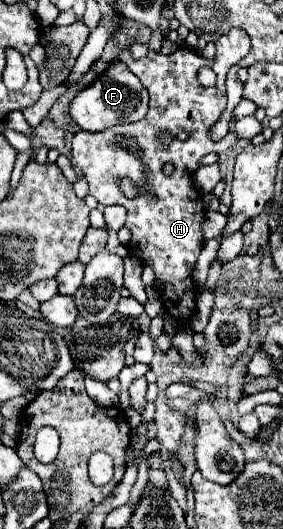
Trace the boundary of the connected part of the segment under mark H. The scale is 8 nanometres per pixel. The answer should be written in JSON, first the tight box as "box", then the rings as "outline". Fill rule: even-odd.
{"box":[71,28,249,318],"outline":[[[233,28],[217,38],[215,60],[205,60],[189,48],[179,48],[175,54],[159,56],[153,60],[133,60],[131,52],[123,50],[121,60],[149,92],[147,116],[141,122],[121,124],[99,134],[87,134],[79,130],[73,138],[71,154],[77,168],[89,182],[89,194],[95,196],[97,202],[103,206],[119,204],[127,210],[127,228],[133,234],[127,250],[141,264],[149,264],[155,270],[155,278],[161,284],[159,298],[167,314],[171,314],[173,318],[189,318],[195,312],[197,298],[197,288],[191,274],[203,246],[201,224],[205,218],[205,204],[199,192],[193,188],[191,172],[197,170],[197,164],[205,154],[229,150],[237,142],[233,132],[229,132],[225,140],[213,142],[209,138],[209,130],[221,118],[227,106],[225,74],[233,64],[247,56],[249,48],[249,36]],[[203,66],[211,68],[217,74],[217,82],[211,88],[205,88],[197,82],[197,72]],[[161,130],[167,130],[173,136],[171,144],[163,146],[159,142],[157,134]],[[179,132],[187,132],[189,140],[177,140]],[[167,162],[177,162],[177,170],[171,176],[163,172],[163,166]],[[117,176],[129,176],[139,188],[139,198],[127,200],[117,190]]]}

